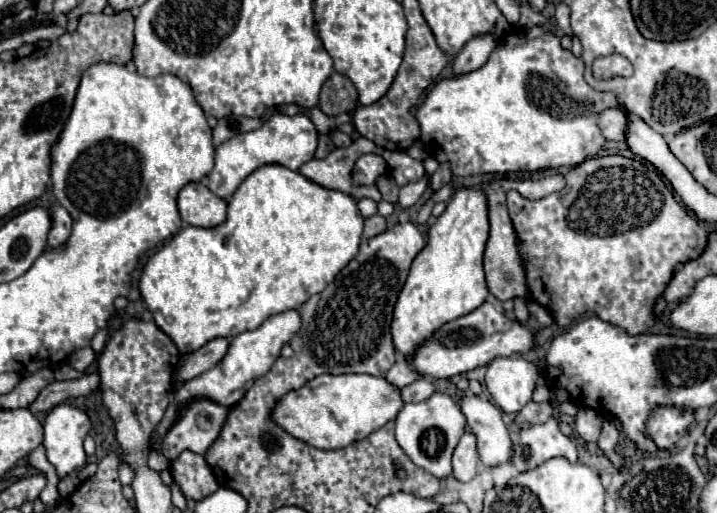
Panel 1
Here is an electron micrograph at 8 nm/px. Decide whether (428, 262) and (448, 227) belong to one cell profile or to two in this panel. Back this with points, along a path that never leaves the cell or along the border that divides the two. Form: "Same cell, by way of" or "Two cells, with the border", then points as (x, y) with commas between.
Same cell, by way of (434, 234)

